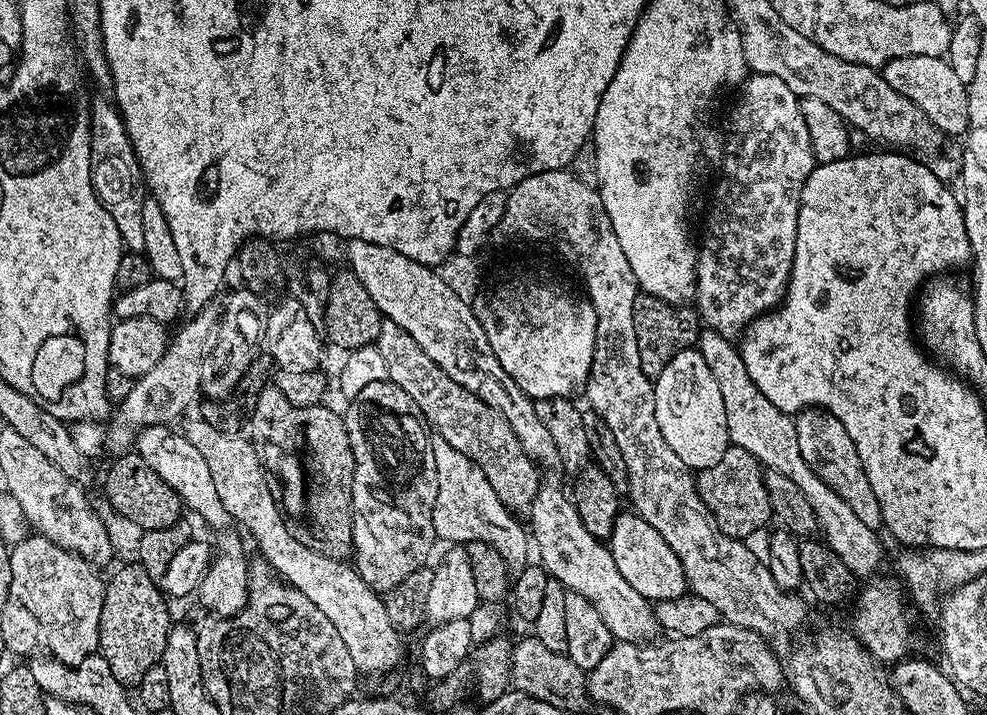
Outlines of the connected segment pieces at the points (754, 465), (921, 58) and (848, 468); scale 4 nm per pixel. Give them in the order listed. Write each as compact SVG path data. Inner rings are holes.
M733 446L729 447L726 454L722 454L722 458L718 458L718 462L714 462L714 466L699 469L698 475L695 477L696 488L711 513L711 519L724 535L742 538L746 534L754 534L754 530L765 527L769 523L767 520L773 519L770 494L767 493L764 474L765 469L755 457L746 450Z
M932 55L896 56L884 62L880 73L892 90L914 102L940 130L956 138L967 130L968 90L963 78L946 61Z
M805 410L795 417L796 428L798 432L798 443L802 457L816 472L817 476L824 483L838 494L839 498L854 510L855 517L872 529L879 529L884 523L882 510L878 498L874 498L874 489L870 486L870 478L866 478L862 462L858 458L858 450L854 450L854 442L850 442L850 436L840 422L827 412L822 410Z

